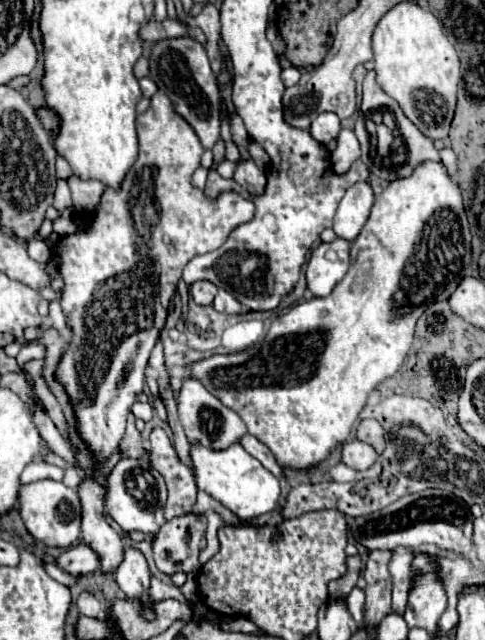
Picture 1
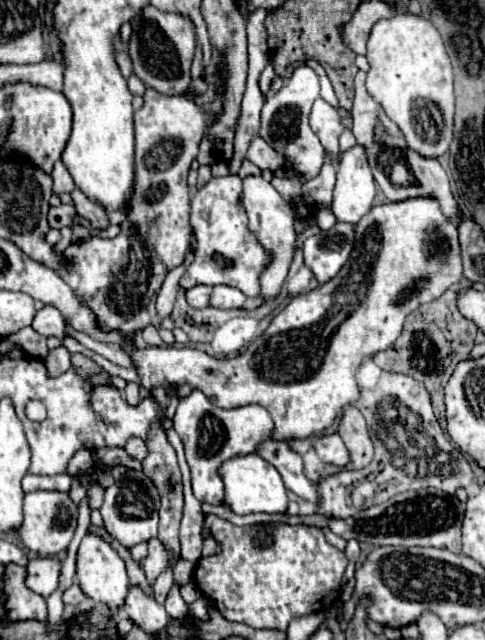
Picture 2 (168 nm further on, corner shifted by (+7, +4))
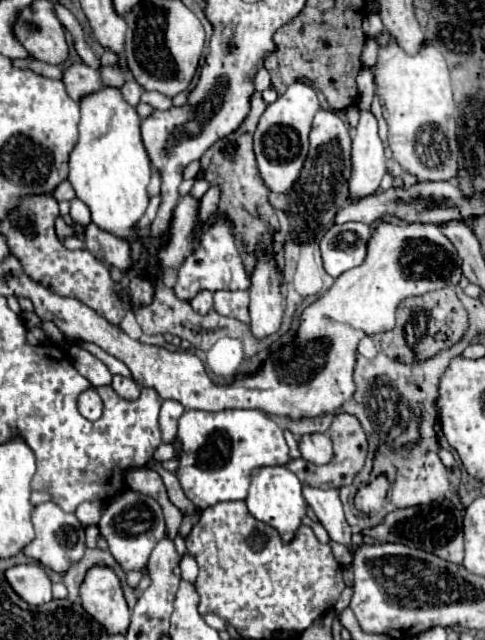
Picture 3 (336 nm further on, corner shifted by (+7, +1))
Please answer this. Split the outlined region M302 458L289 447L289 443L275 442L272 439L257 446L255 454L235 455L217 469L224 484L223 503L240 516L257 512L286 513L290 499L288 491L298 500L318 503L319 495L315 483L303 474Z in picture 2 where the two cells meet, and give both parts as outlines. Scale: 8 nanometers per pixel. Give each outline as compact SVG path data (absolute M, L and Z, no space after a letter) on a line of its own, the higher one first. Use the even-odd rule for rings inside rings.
M267 440L257 446L255 455L275 467L285 489L291 491L296 499L318 503L319 495L315 483L303 474L303 457L294 452L289 443Z
M255 454L235 455L221 466L217 473L224 484L223 503L230 507L231 511L248 516L251 513L267 512L267 514L286 513L290 496L285 489L280 474L274 466L267 463L262 457Z

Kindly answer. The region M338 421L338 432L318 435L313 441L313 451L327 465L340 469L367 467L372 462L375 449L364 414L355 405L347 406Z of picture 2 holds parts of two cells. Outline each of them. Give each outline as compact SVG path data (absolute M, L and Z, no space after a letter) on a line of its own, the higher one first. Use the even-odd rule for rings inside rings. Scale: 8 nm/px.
M355 405L347 406L338 421L340 426L337 434L342 437L351 456L351 461L345 465L345 469L367 467L372 462L375 449L364 414Z
M336 432L318 435L313 441L313 451L327 465L335 465L340 469L351 461L350 450L347 450L342 437Z

